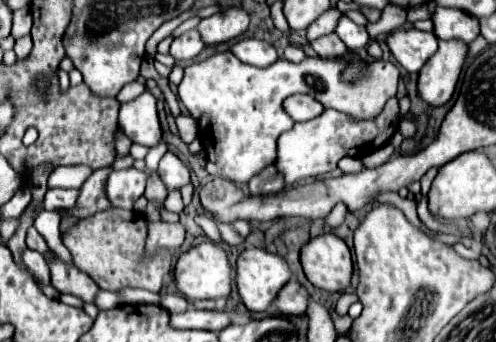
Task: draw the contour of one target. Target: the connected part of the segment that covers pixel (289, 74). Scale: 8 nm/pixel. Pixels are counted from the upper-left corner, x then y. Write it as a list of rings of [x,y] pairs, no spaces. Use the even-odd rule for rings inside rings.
[[[346,50],[346,54],[340,58],[326,58],[326,60],[320,56],[306,56],[298,64],[294,64],[286,58],[280,58],[266,68],[244,64],[232,52],[222,52],[222,54],[210,56],[202,62],[194,62],[192,66],[188,66],[184,70],[184,78],[178,84],[178,98],[184,104],[184,108],[190,112],[190,116],[194,120],[198,120],[198,124],[200,124],[200,140],[202,140],[204,154],[208,160],[206,172],[210,176],[222,176],[236,184],[244,184],[254,174],[258,174],[260,170],[264,170],[268,164],[272,164],[276,160],[278,136],[294,126],[292,118],[282,108],[284,98],[288,98],[292,94],[308,94],[308,96],[320,100],[326,108],[340,110],[356,120],[368,120],[368,118],[376,118],[380,114],[382,106],[386,104],[386,100],[396,94],[398,78],[400,78],[400,72],[392,62],[388,62],[388,60],[370,60],[368,62],[354,50]],[[352,64],[364,64],[364,70],[356,76],[356,80],[348,82],[348,80],[344,80],[344,72]]]

